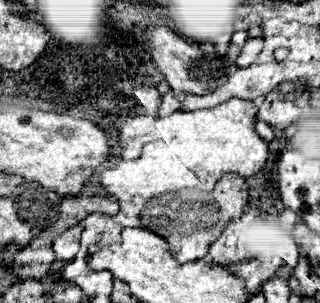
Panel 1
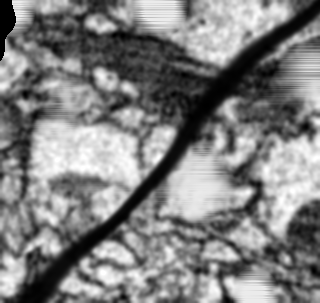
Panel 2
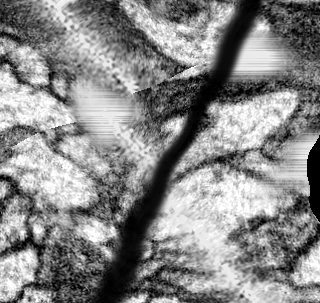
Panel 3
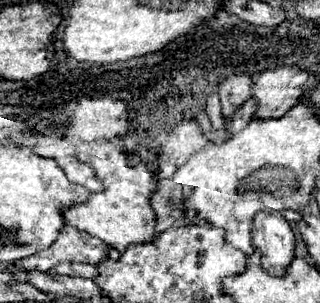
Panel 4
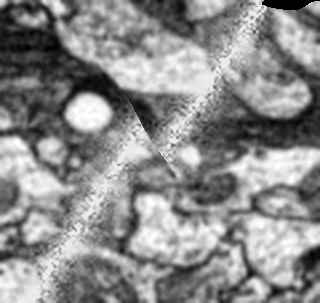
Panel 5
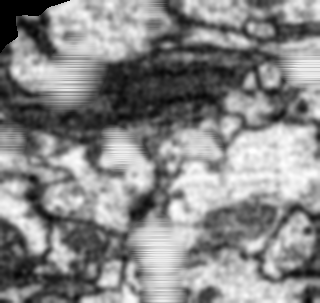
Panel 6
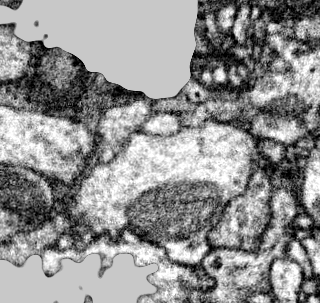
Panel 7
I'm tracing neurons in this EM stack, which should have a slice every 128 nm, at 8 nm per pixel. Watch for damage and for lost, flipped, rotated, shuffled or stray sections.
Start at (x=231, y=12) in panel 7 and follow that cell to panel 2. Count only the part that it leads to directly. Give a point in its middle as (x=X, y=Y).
(x=98, y=24)

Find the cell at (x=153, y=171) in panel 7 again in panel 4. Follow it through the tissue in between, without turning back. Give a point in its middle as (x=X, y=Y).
(x=275, y=162)

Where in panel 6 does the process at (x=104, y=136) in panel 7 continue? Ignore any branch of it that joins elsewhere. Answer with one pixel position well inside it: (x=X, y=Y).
(x=189, y=142)

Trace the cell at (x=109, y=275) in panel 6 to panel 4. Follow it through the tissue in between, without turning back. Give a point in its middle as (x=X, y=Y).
(x=73, y=270)

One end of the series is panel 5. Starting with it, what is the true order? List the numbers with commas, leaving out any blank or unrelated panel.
5, 3, 4, 2, 6, 1, 7

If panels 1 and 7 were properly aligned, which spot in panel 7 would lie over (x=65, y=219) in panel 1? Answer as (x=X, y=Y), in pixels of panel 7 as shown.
(x=71, y=225)

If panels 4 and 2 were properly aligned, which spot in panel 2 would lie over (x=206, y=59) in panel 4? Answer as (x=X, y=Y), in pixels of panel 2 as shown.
(x=130, y=73)

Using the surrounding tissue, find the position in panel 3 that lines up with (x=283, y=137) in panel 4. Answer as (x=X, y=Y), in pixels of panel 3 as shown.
(x=36, y=102)

